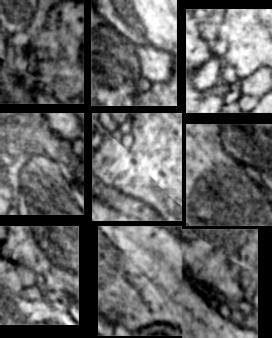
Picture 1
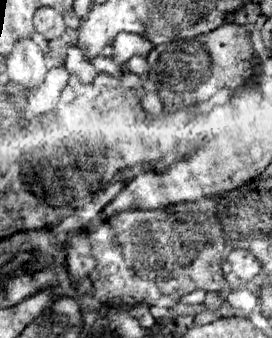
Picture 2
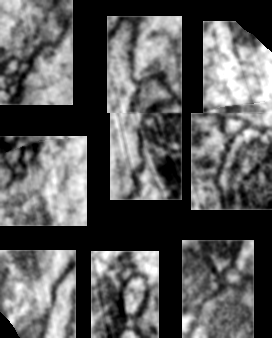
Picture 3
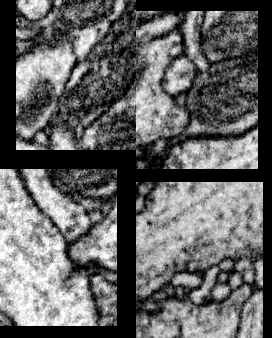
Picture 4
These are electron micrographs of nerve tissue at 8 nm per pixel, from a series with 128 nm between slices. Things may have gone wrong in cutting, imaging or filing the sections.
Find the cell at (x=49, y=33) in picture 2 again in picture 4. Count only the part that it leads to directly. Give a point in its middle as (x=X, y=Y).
(x=33, y=5)

